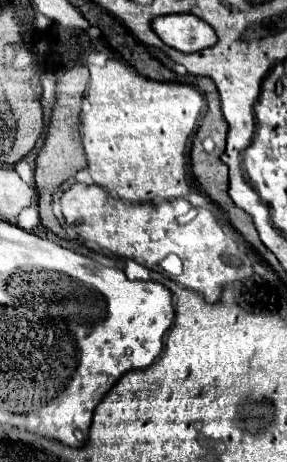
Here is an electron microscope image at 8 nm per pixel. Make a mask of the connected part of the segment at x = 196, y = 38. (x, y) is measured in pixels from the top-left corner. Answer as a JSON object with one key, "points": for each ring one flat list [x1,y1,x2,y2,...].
{"points":[[173,14,153,18,151,30,171,48,179,52,199,52,215,46,217,34,204,20,192,14]]}

